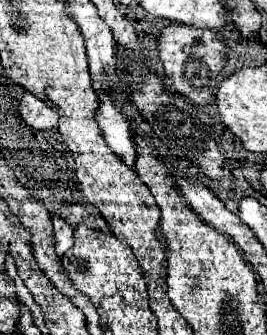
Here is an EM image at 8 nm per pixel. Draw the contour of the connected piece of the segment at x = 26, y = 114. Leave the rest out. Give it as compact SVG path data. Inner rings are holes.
M26 92L20 102L20 116L30 128L36 130L52 130L58 124L56 110L52 110L46 102L42 102L30 92Z

